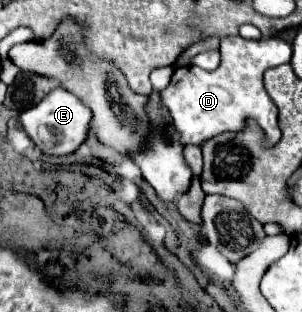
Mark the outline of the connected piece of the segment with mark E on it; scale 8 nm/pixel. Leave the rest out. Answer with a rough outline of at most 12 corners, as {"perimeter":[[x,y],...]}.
{"perimeter":[[58,86],[22,112],[44,154],[72,154],[86,140],[90,108]]}

